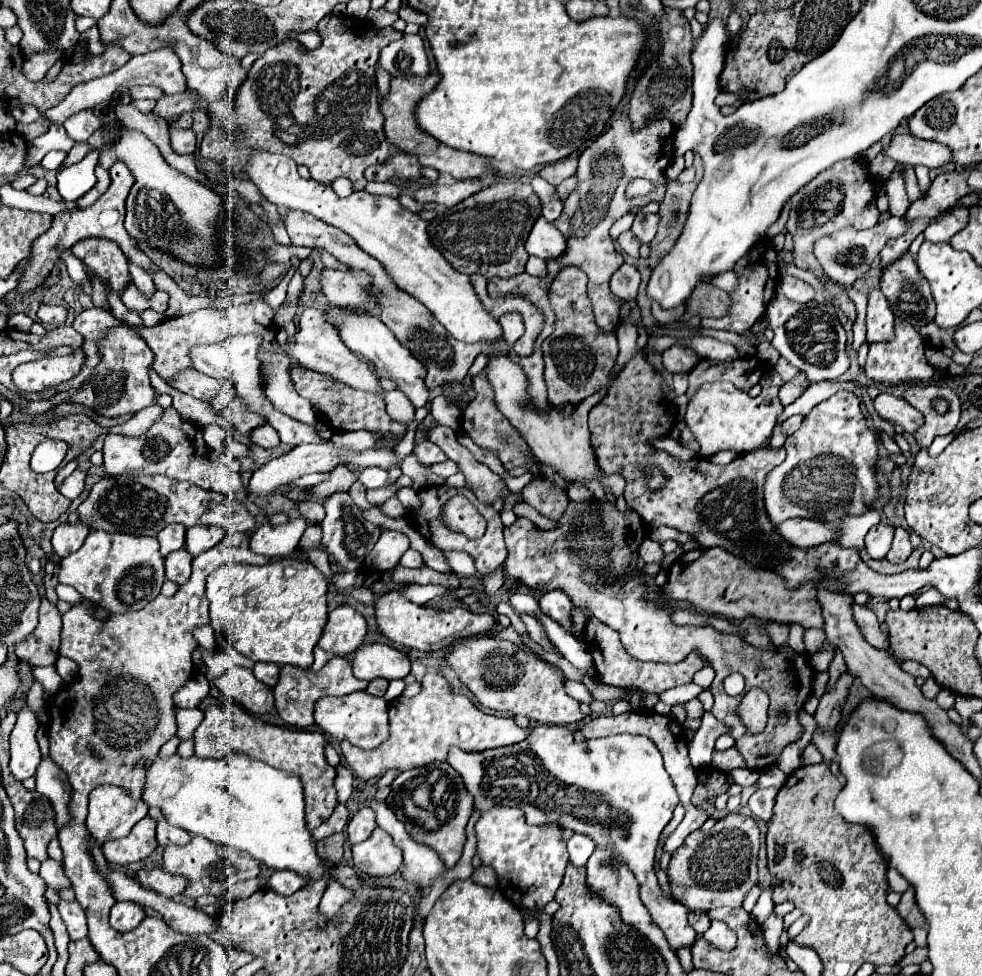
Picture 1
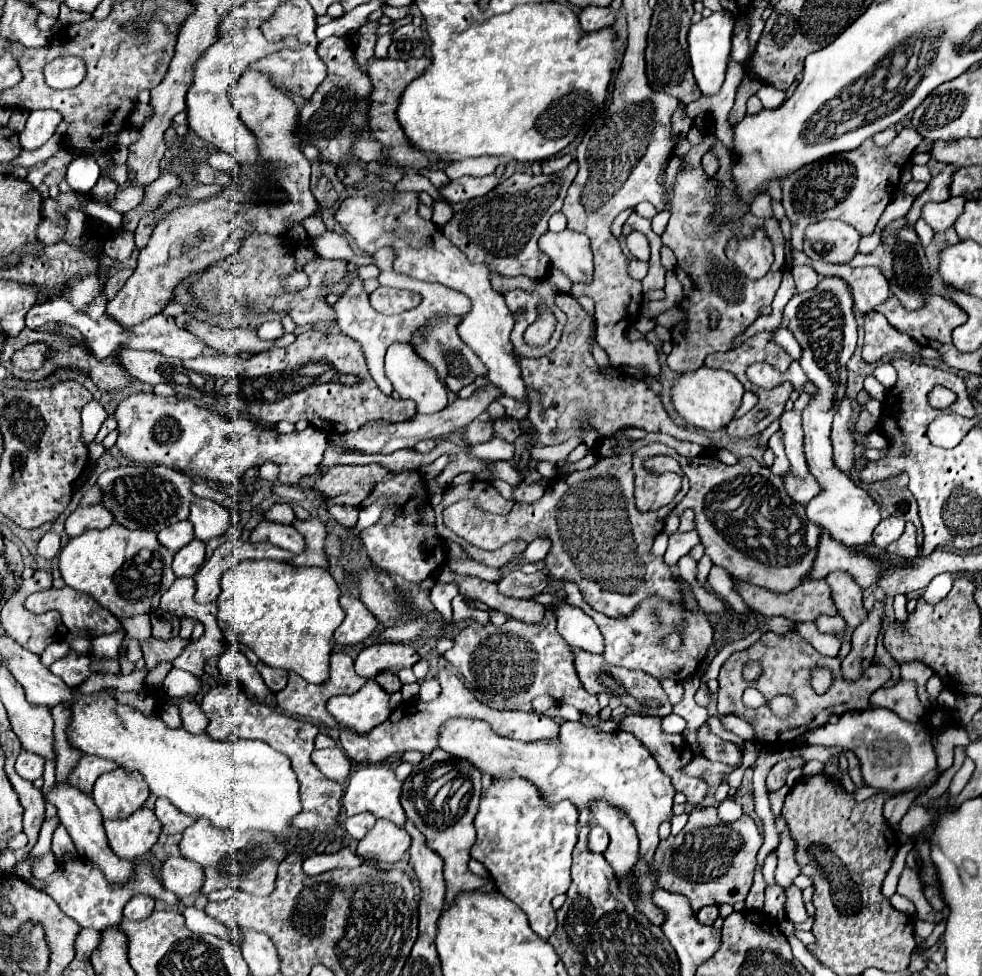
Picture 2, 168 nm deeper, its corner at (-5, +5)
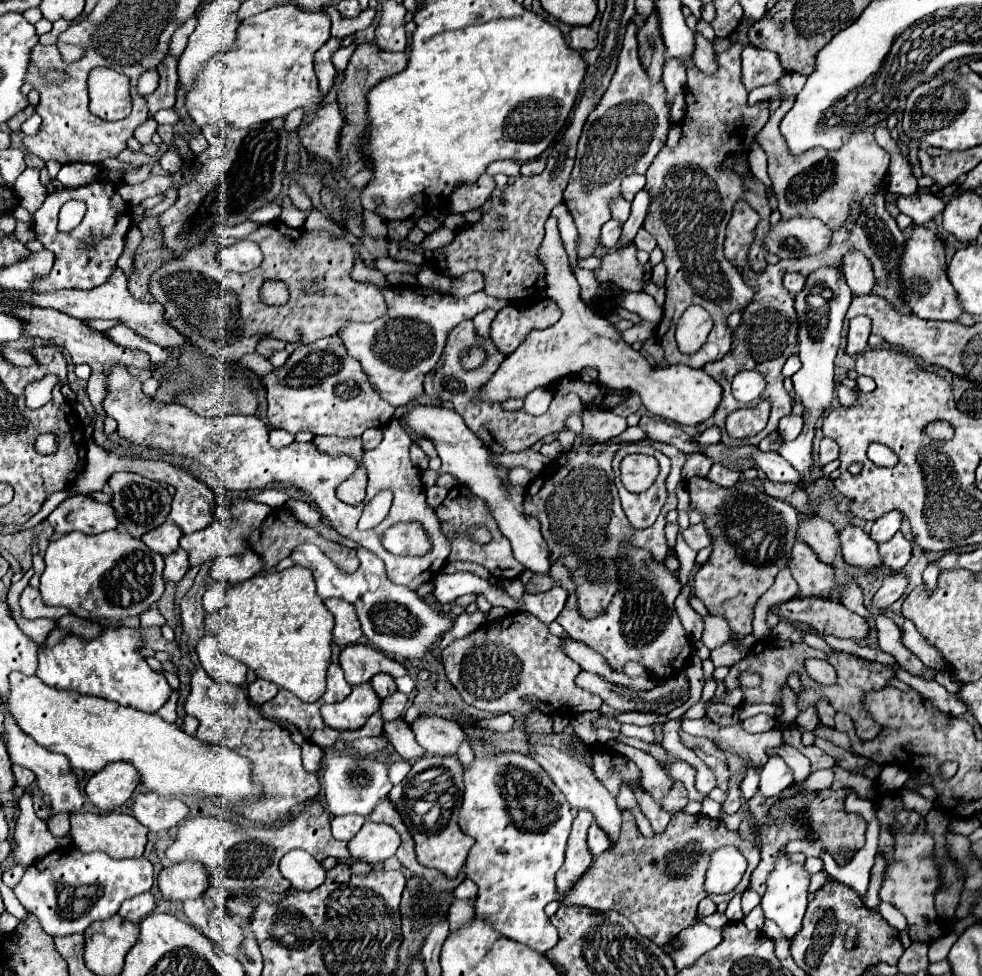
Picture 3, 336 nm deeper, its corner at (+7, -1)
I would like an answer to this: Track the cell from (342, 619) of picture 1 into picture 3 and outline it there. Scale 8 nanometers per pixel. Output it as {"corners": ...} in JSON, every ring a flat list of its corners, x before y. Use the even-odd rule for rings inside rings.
{"corners":[[324,600,326,608,332,612,336,626,334,626,334,644,338,644,340,648,356,644,362,638,362,630,360,630,360,622,356,618,356,610,350,602,346,600]]}

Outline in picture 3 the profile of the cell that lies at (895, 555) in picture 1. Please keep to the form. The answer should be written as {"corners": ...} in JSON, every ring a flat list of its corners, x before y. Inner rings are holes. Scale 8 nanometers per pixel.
{"corners":[[896,532,888,542,880,544,878,550,880,550,880,556,882,556,882,564,884,564,884,566,890,566,890,568,894,568,894,570,900,570,900,568,904,568,904,564,910,560,912,546,910,546,910,542,904,538,902,532]]}

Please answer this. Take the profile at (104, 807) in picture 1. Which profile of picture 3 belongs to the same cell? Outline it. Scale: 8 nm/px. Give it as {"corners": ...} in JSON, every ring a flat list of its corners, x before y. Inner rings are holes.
{"corners":[[116,762,94,774,84,792,90,804,100,812,112,812,132,798,132,792,138,784,138,772,132,768,132,764]]}

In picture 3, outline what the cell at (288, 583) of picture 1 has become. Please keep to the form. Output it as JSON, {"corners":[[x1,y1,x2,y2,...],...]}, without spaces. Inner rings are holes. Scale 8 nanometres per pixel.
{"corners":[[300,566,230,584,224,606,204,618,204,632,216,634,226,654,244,662,258,678,290,690,304,702,316,702,324,694,332,626,334,618,316,594,312,572]]}

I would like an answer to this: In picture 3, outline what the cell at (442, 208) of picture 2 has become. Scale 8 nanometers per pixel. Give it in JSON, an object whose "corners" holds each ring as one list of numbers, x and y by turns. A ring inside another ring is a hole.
{"corners":[[440,226,438,230,434,230,432,234,428,234,428,236,424,238,422,248,426,248,426,250,436,250,436,248,442,248,442,246,446,246,446,244,452,240,452,236,454,236,454,232,452,232,450,228]]}

